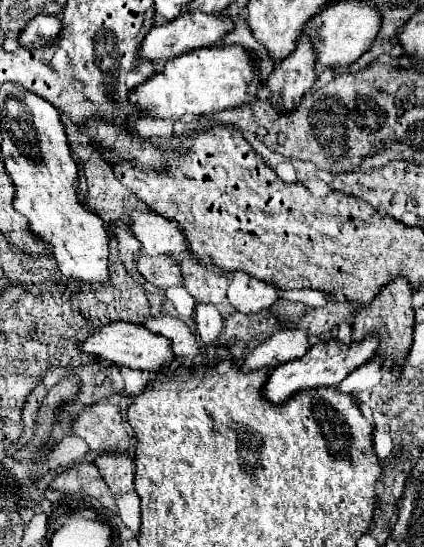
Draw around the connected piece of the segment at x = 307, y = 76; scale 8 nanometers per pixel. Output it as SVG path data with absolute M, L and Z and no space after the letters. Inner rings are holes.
M302 35L296 51L274 67L276 71L268 77L268 89L270 91L282 89L284 111L294 109L296 103L302 99L304 91L314 85L316 81L314 65L316 65L314 47L310 45L308 37Z

